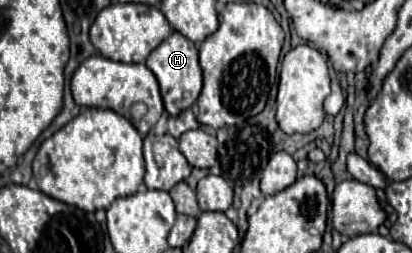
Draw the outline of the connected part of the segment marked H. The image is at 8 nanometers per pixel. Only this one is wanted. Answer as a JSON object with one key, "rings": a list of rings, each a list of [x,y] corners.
{"rings":[[[174,31],[160,47],[156,47],[146,59],[146,67],[156,75],[160,83],[164,109],[170,115],[178,115],[180,111],[188,109],[198,99],[202,91],[202,69],[198,65],[198,47],[182,33]]]}

